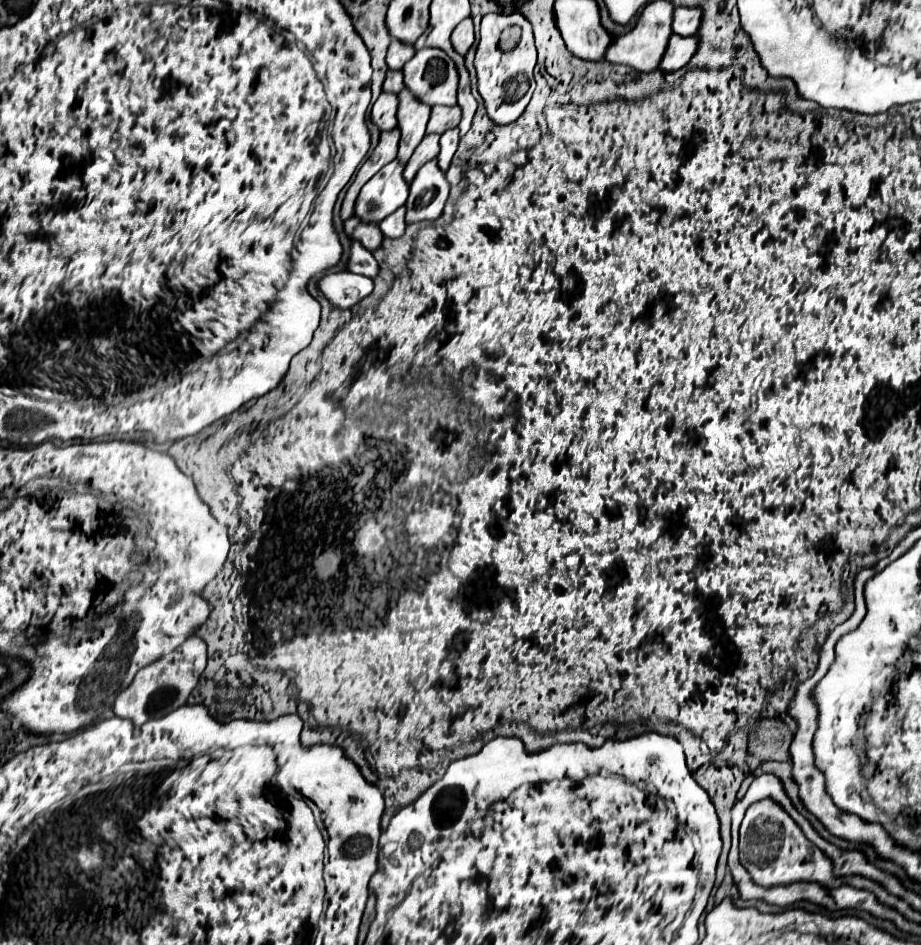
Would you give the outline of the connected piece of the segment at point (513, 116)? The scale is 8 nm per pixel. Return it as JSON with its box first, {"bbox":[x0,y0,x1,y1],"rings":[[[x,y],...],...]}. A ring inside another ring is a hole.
{"bbox":[475,14,537,124],"rings":[[[487,14],[481,20],[481,40],[477,46],[477,56],[475,56],[475,68],[477,68],[477,78],[479,78],[479,94],[485,100],[485,108],[489,118],[495,124],[509,124],[515,122],[523,110],[527,108],[531,100],[531,80],[533,80],[533,68],[537,62],[537,50],[533,44],[533,30],[529,20],[525,20],[523,14]],[[507,26],[521,26],[521,42],[511,50],[511,52],[501,52],[499,50],[499,36]]]}

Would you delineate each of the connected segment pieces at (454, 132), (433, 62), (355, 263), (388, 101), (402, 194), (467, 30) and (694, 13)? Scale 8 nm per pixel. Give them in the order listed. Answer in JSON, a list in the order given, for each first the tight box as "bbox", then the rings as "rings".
[{"bbox":[439,128,459,170],"rings":[[[451,128],[449,132],[443,132],[441,134],[441,152],[439,152],[439,164],[443,170],[449,168],[451,164],[451,158],[457,150],[457,144],[459,144],[459,128]]]},{"bbox":[403,48,459,106],"rings":[[[421,48],[403,66],[405,86],[429,106],[455,106],[459,74],[455,62],[439,48]]]},{"bbox":[347,240,379,278],"rings":[[[353,240],[351,258],[349,258],[347,270],[363,274],[363,276],[369,276],[369,278],[375,278],[377,272],[379,272],[379,264],[377,264],[375,256],[359,240]]]},{"bbox":[371,92,397,130],"rings":[[[381,92],[377,102],[371,110],[373,124],[379,126],[379,130],[393,130],[397,126],[397,94]]]},{"bbox":[355,160,409,222],"rings":[[[399,160],[383,166],[363,186],[357,200],[355,216],[361,216],[361,220],[381,222],[385,216],[403,206],[409,196],[409,184],[403,178],[403,170],[405,164],[401,164]]]},{"bbox":[451,18,473,56],"rings":[[[465,18],[463,22],[459,22],[457,24],[457,28],[453,30],[453,36],[451,36],[451,42],[453,42],[453,48],[461,54],[461,56],[465,56],[467,54],[467,50],[471,48],[471,44],[473,44],[473,22],[471,22],[471,18]]]},{"bbox":[673,8,701,38],"rings":[[[675,8],[673,12],[673,34],[683,38],[693,36],[701,22],[701,10],[697,8]]]}]

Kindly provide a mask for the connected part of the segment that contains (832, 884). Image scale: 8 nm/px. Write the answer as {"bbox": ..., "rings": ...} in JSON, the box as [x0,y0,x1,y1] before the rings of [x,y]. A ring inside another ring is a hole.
{"bbox":[739,800,837,890],"rings":[[[773,800],[749,806],[739,828],[739,862],[747,868],[751,880],[763,888],[795,882],[815,882],[827,890],[837,888],[831,860],[803,836],[799,826]]]}

